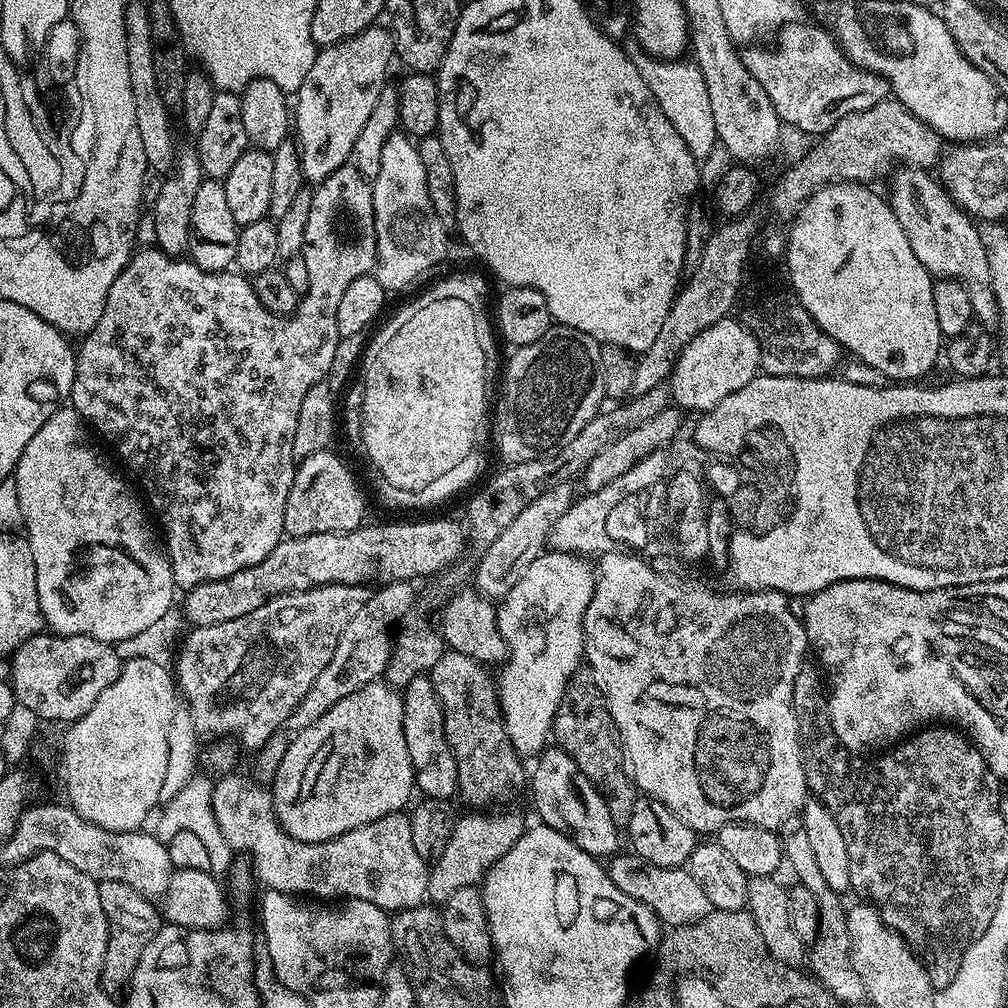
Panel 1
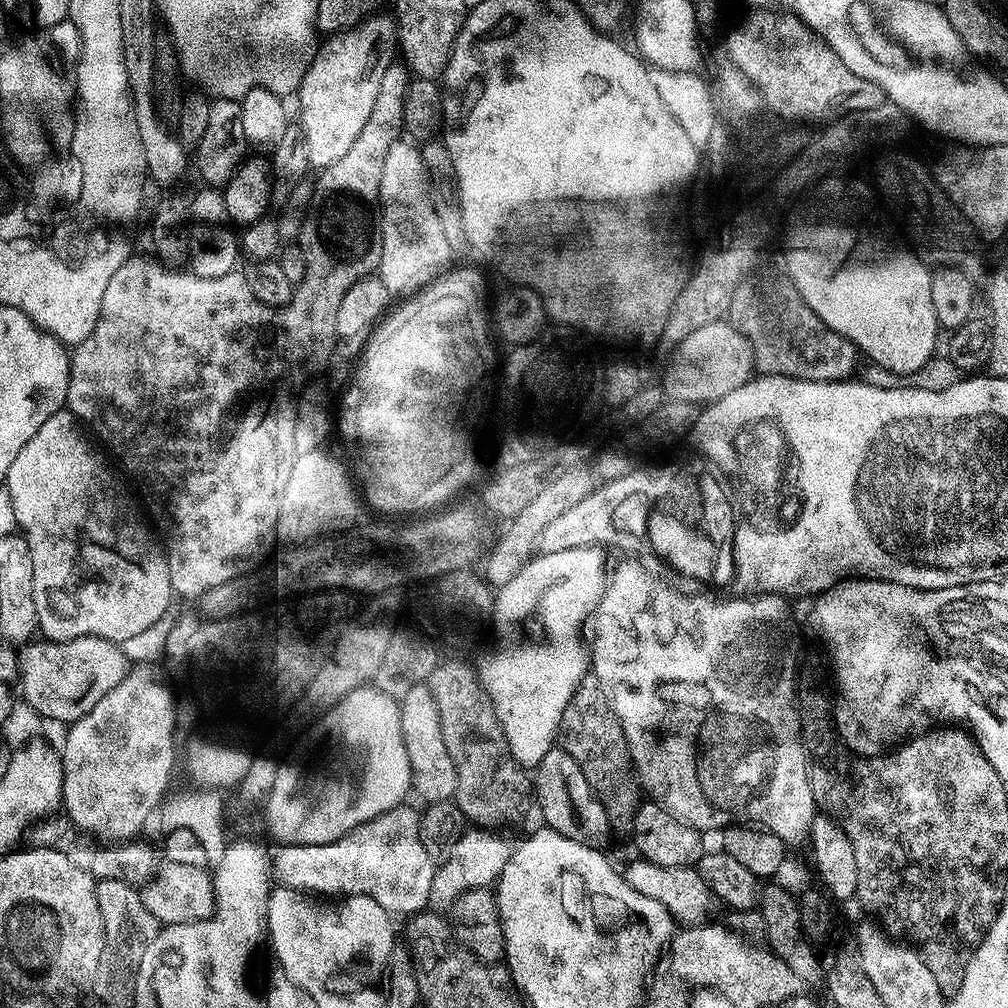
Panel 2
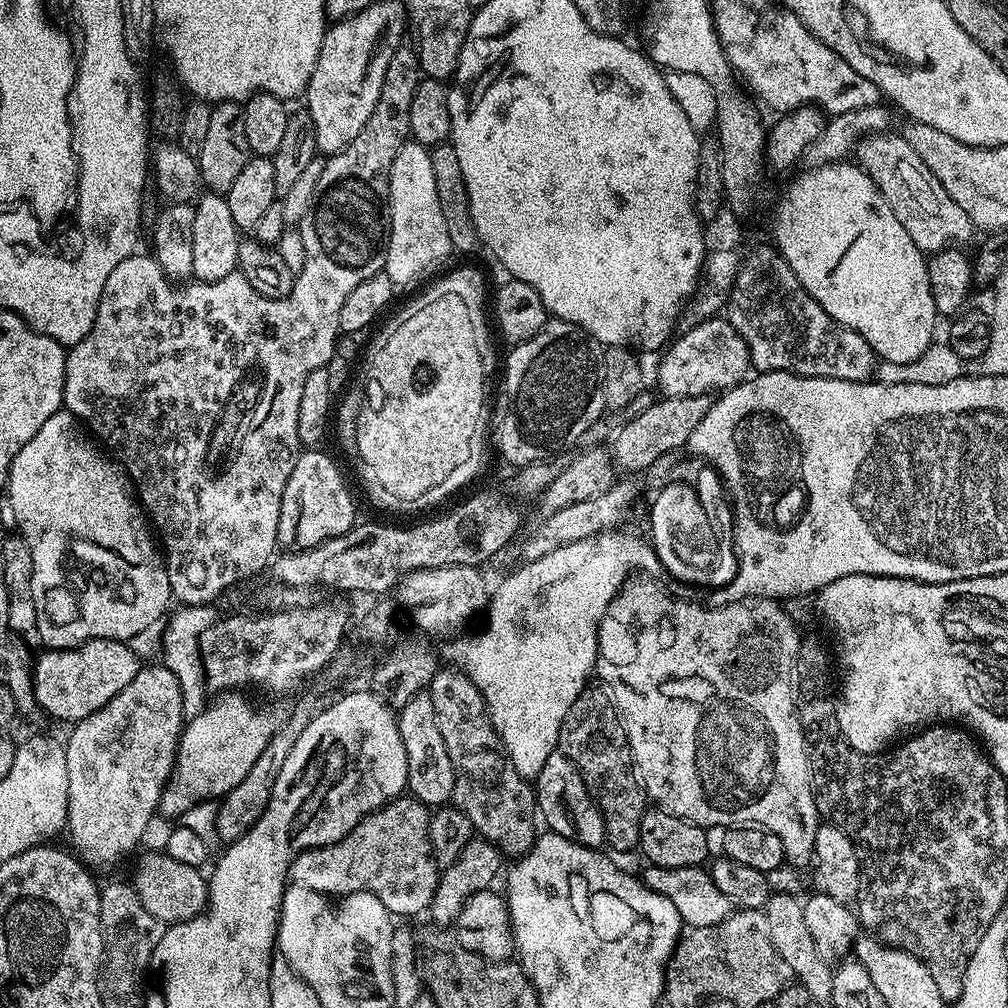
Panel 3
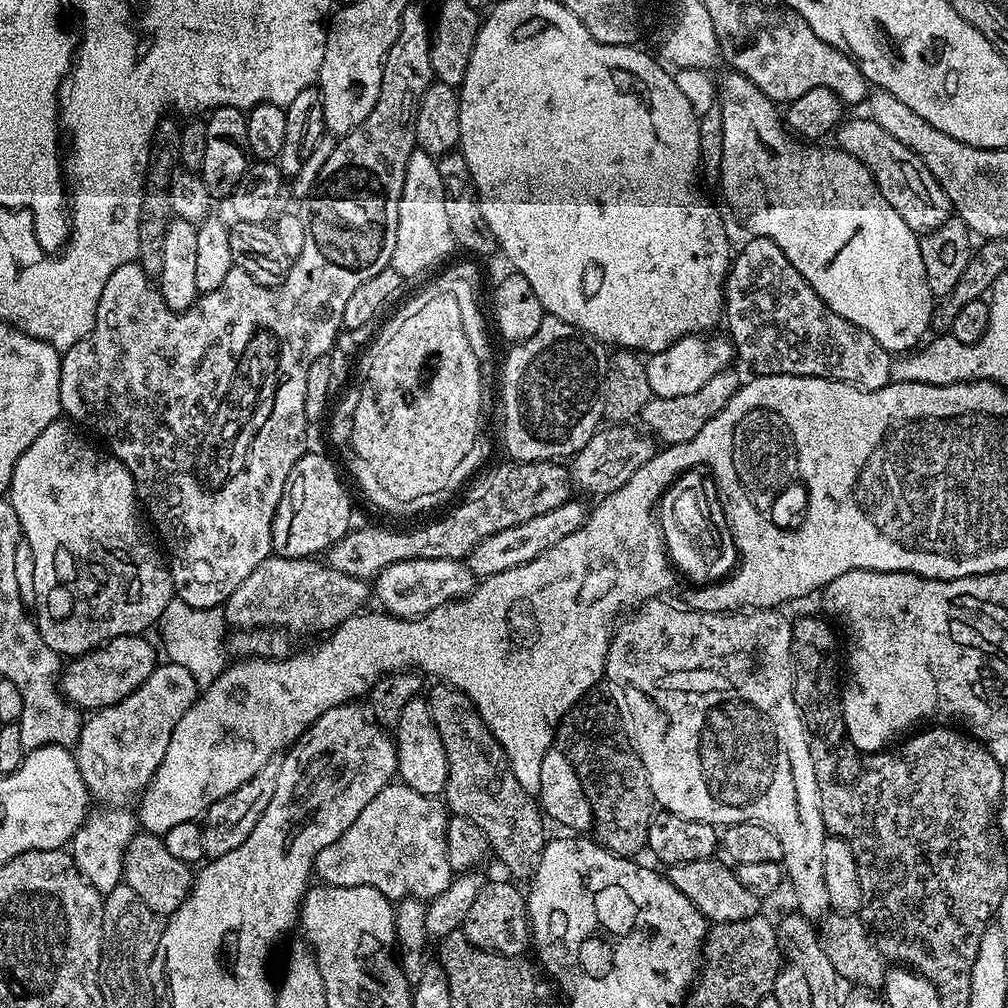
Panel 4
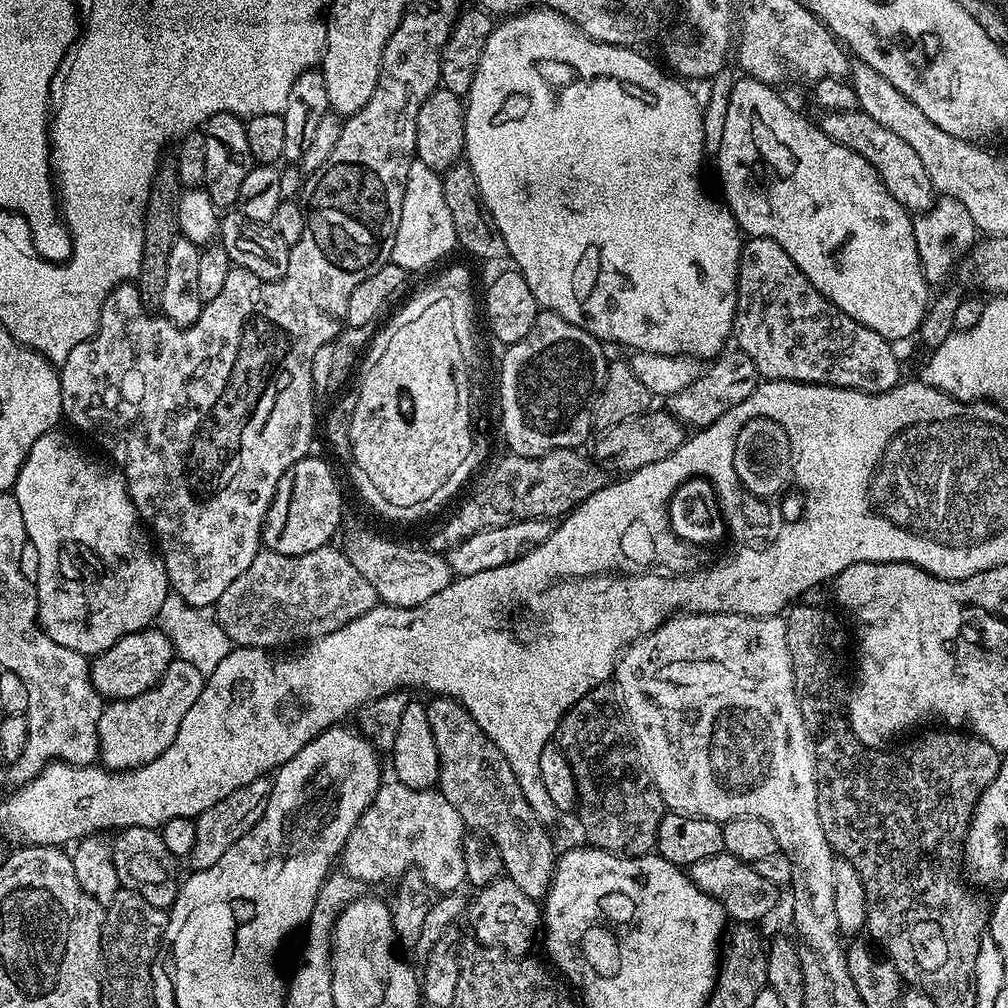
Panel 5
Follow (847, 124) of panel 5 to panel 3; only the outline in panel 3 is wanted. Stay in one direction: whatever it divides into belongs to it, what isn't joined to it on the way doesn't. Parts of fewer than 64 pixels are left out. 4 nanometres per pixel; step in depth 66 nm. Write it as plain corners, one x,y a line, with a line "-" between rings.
872,132
869,136
862,137
861,140
859,137
854,144
854,160
878,186
878,190
882,194
882,198
886,198
890,210
894,210
894,218
898,218
898,222
902,222
906,234
910,234
910,238
919,246
921,252
931,254
940,251
941,248
949,247
953,242
960,242
956,240
971,238
972,232
974,233
974,225
966,214
966,210
962,210
962,206
958,206
958,202
954,202
954,198
950,198
950,194
946,194
946,186
942,186
942,182
938,182
938,178
934,178
930,166
926,166
924,159
918,154
914,154
914,150
910,150
903,135
891,136
888,132

